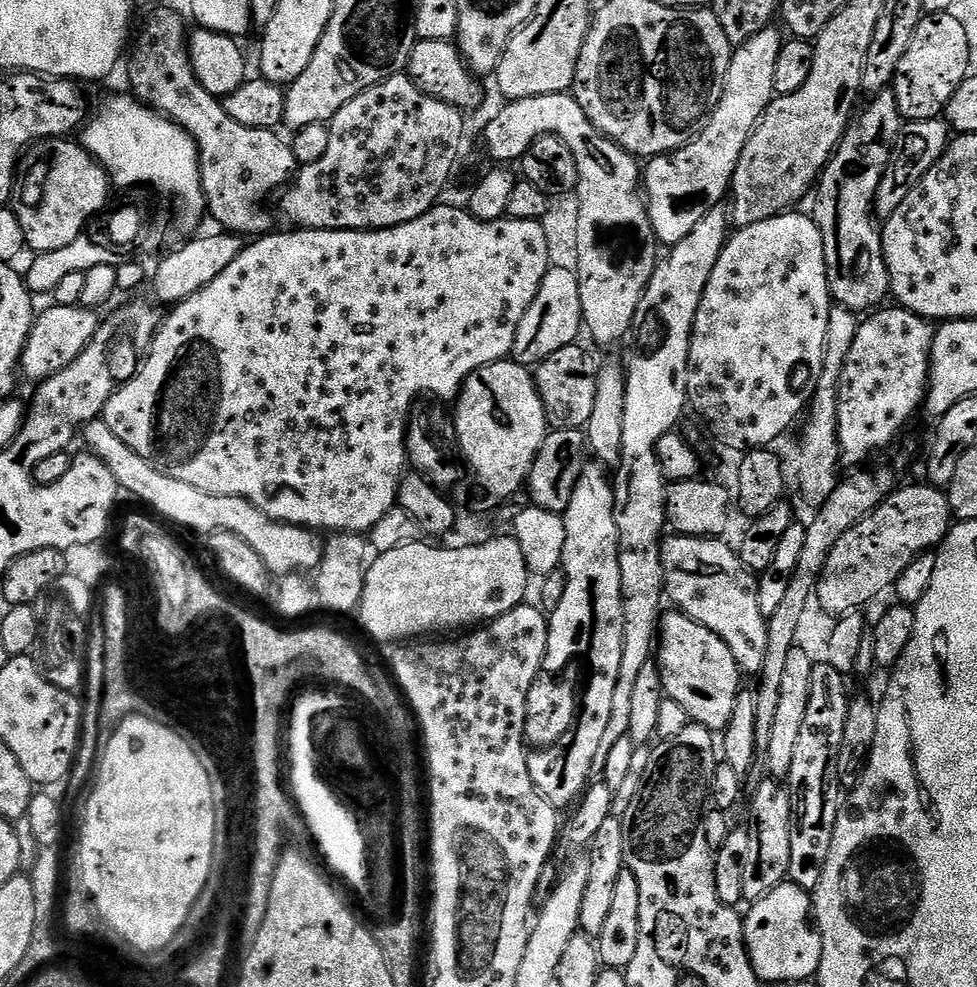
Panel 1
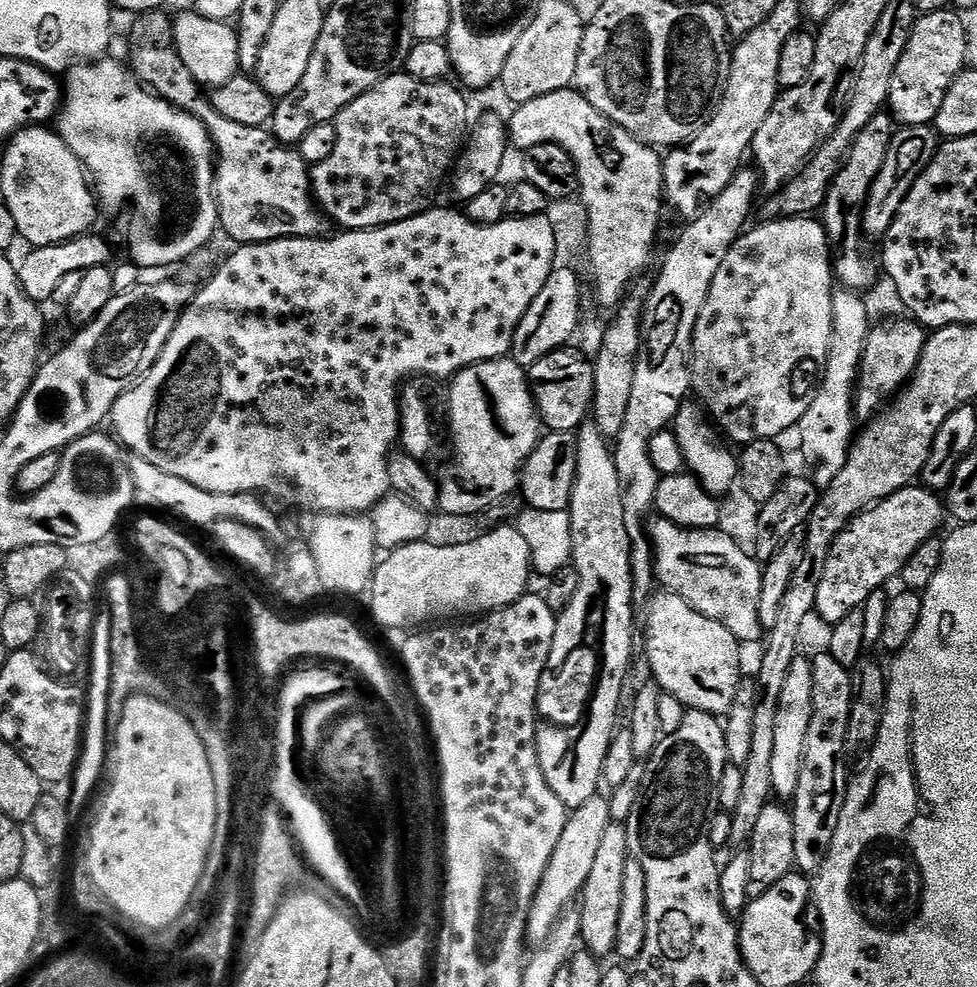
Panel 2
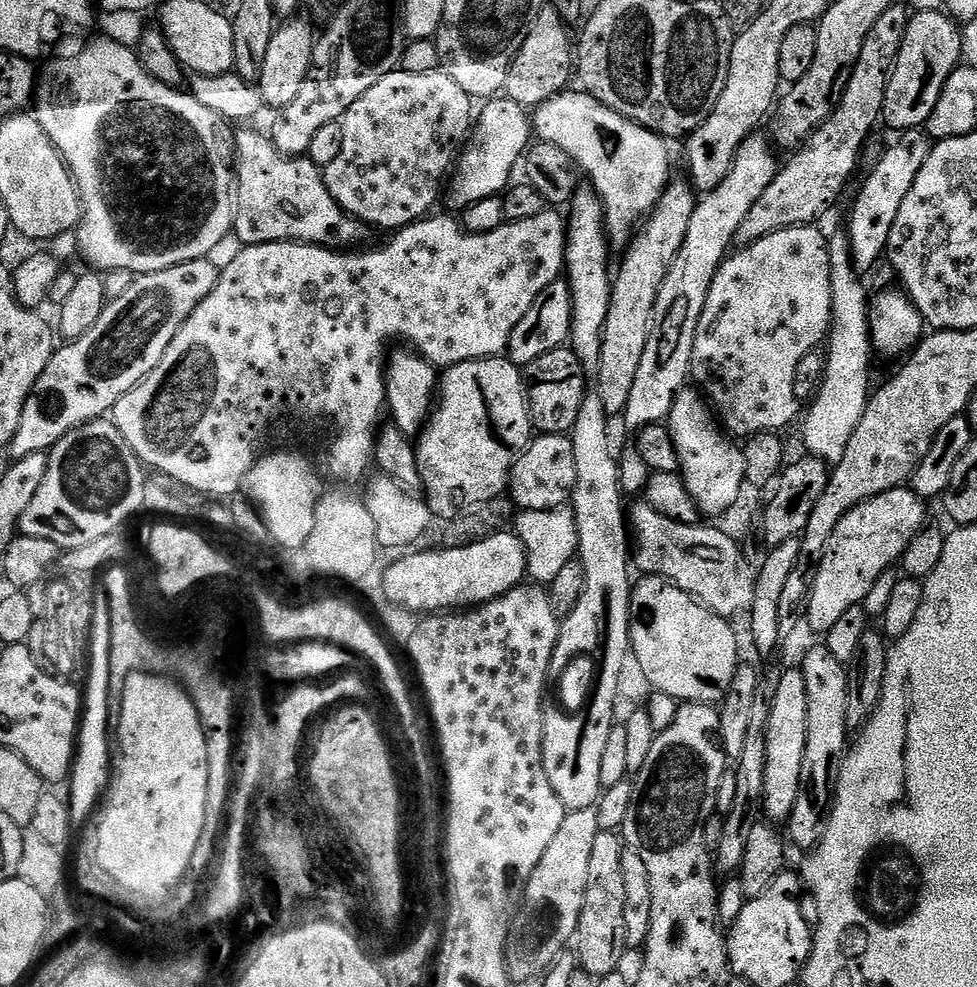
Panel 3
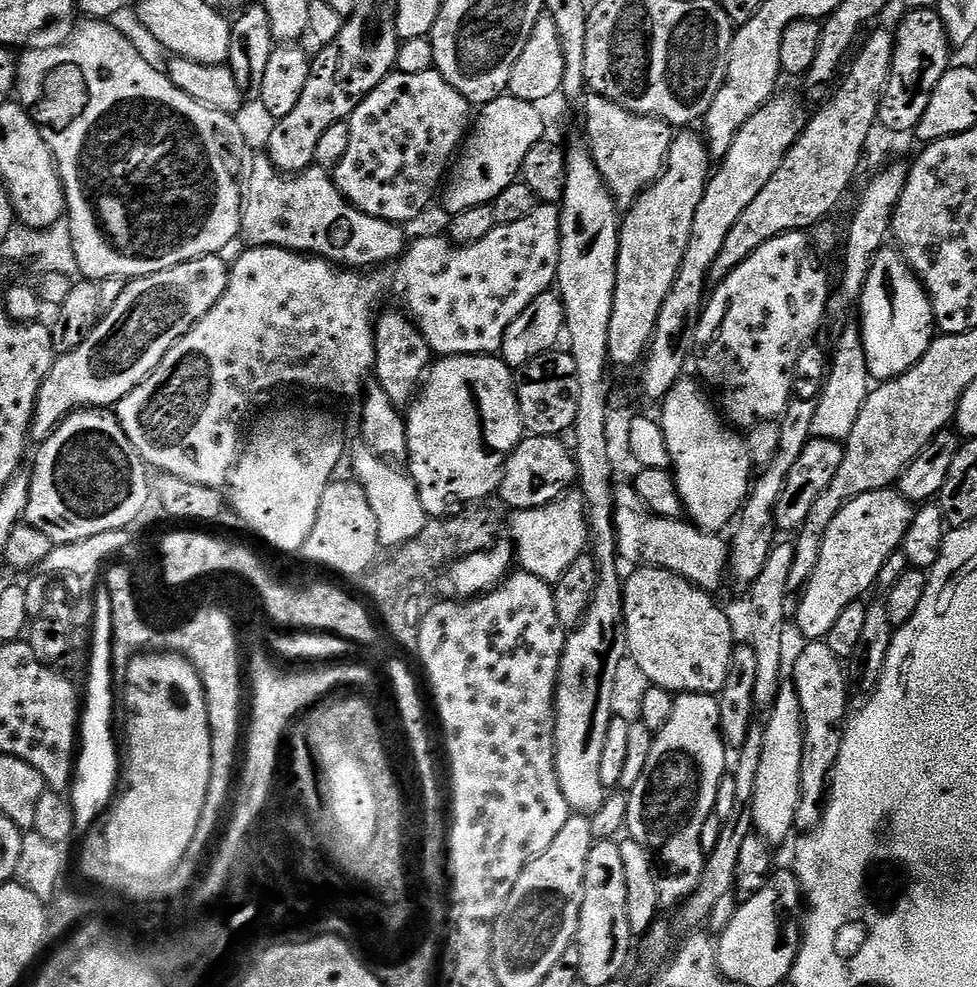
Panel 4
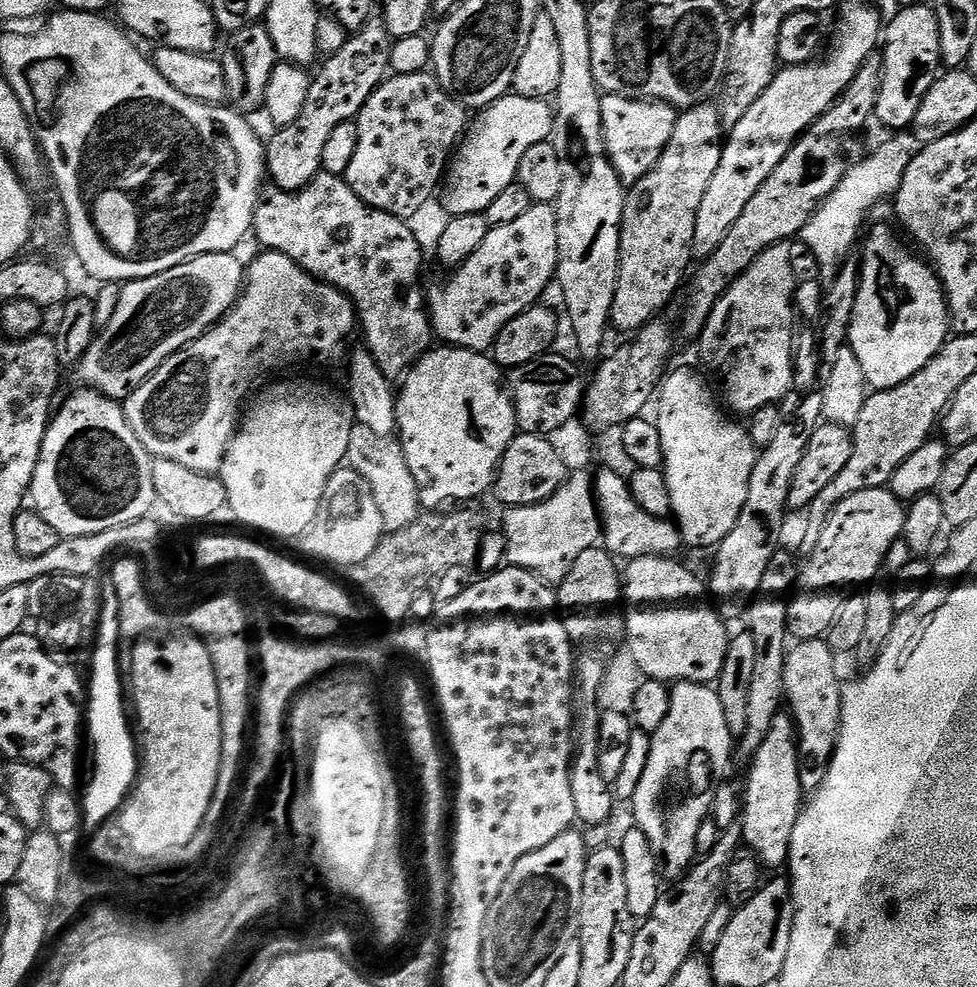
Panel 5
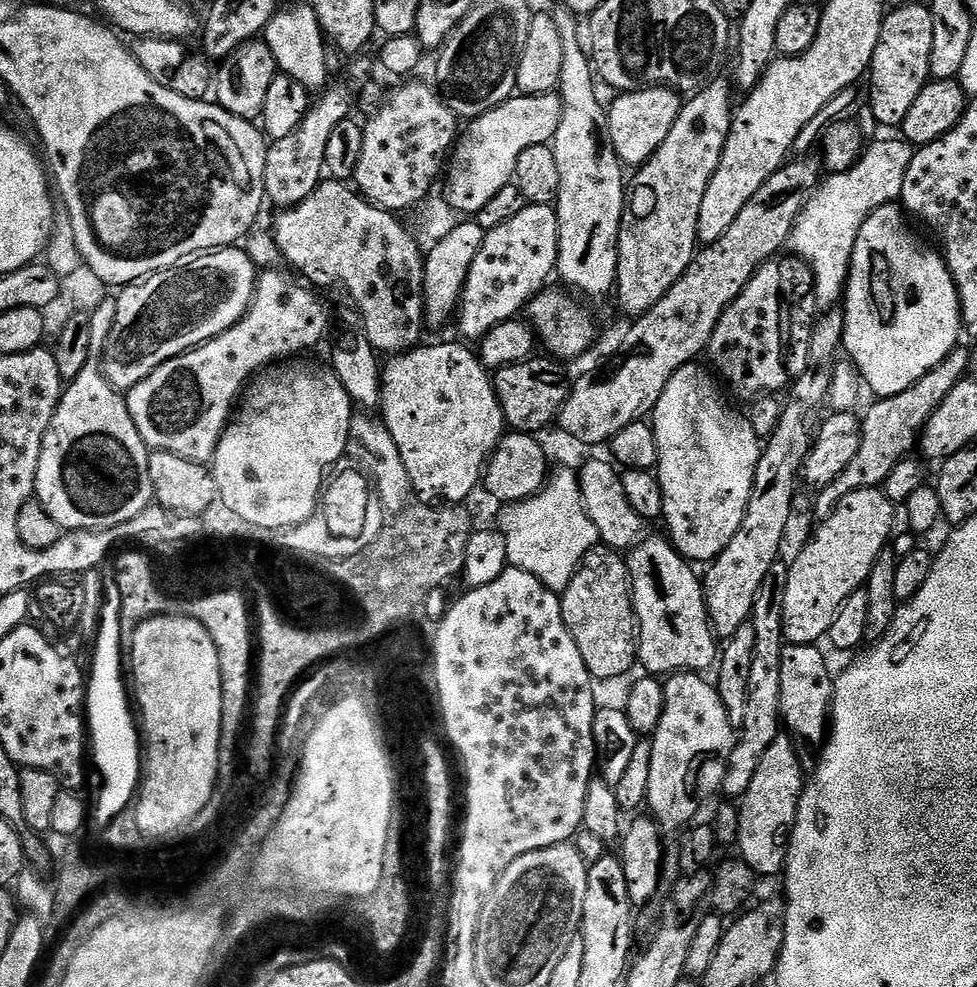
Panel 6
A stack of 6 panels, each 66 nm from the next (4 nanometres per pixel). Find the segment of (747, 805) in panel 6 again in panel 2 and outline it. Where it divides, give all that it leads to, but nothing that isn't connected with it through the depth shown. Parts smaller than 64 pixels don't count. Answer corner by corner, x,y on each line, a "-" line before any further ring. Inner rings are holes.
797,654
790,662
790,671
782,682
782,696
774,714
774,754
770,757
770,778
773,793
780,798
790,798
798,784
798,770
802,768
802,754
806,746
806,729
810,726
812,713
812,661
807,655

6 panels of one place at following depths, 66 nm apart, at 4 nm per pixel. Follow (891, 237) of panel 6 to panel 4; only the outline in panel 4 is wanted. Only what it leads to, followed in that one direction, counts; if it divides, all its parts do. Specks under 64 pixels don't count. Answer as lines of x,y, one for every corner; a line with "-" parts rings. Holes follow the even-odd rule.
885,246
872,259
870,278
858,303
858,327
865,348
868,375
873,381
893,380
920,361
934,339
936,319
919,278
895,247

